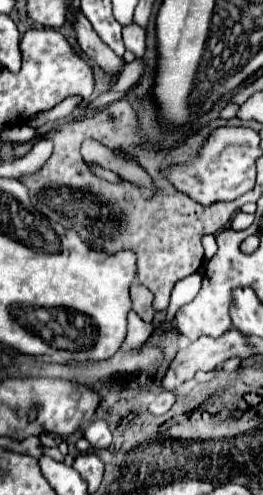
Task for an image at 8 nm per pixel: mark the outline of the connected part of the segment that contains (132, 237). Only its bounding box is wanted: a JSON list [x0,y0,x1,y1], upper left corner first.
[20,100,242,312]

